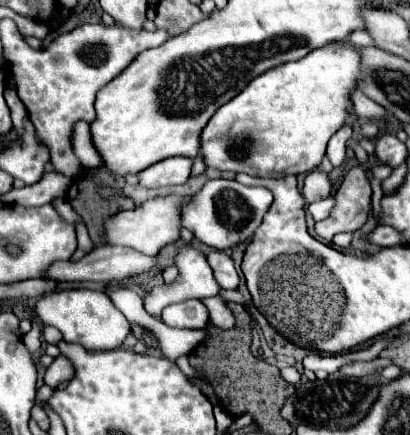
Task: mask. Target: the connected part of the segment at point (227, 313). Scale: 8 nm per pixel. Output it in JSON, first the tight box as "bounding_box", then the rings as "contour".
{"bounding_box":[203,297,235,329],"contour":[[[211,297],[203,299],[203,303],[209,307],[211,313],[211,323],[219,329],[233,329],[235,327],[235,317],[233,311],[227,307],[227,301],[221,297]]]}

